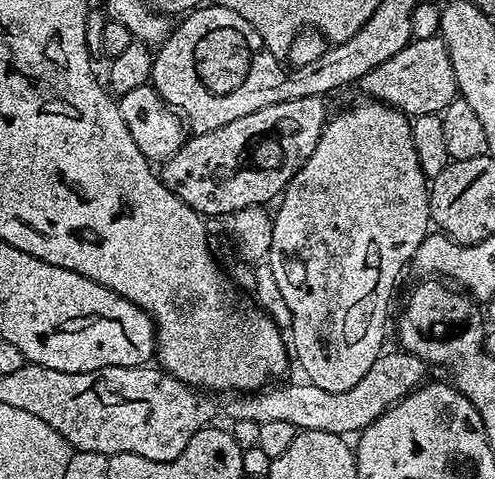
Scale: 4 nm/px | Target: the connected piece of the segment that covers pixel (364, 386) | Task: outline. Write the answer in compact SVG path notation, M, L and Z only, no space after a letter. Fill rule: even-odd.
M395 351L381 353L365 377L350 390L331 392L307 382L280 382L263 390L229 395L225 399L228 401L224 404L224 412L232 420L249 420L252 426L259 426L262 422L275 422L279 418L281 422L290 422L298 430L326 430L342 437L350 436L352 432L359 433L423 381L424 362L411 352Z

